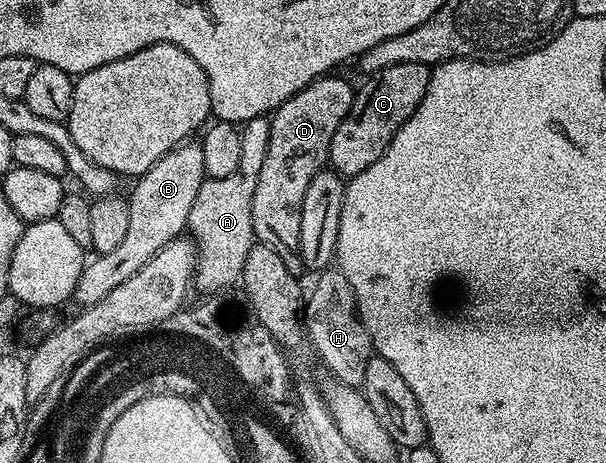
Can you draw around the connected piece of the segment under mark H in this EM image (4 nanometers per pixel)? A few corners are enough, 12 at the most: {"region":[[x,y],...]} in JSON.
{"region":[[337,270],[309,289],[307,333],[337,383],[372,357],[354,291]]}

